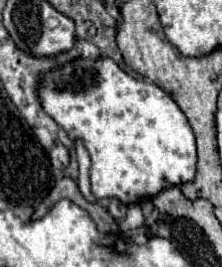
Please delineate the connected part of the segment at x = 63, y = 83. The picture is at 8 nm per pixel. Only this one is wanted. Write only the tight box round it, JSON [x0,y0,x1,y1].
[37,57,197,205]

